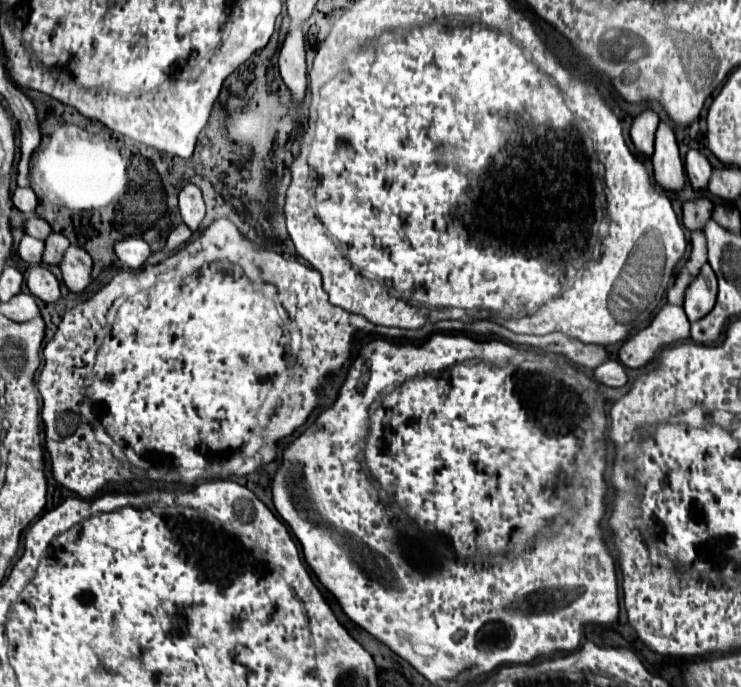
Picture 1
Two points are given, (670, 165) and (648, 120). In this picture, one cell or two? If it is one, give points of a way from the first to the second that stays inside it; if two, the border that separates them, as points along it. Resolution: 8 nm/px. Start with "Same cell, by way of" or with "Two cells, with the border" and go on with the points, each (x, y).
Two cells, with the border (651, 158), (652, 154), (654, 153), (655, 133), (658, 124), (661, 122)

